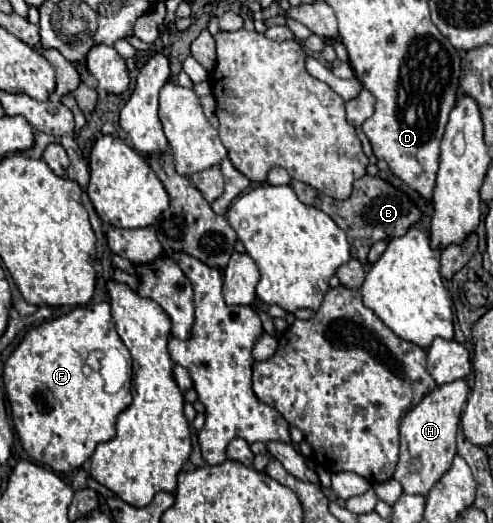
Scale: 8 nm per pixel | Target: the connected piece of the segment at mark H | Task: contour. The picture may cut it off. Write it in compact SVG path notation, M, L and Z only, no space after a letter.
M455 380L437 386L433 392L423 396L423 400L403 418L401 422L401 452L393 478L403 486L405 494L427 494L435 482L451 468L455 450L455 436L459 428L461 408L467 400L469 386L465 380Z

